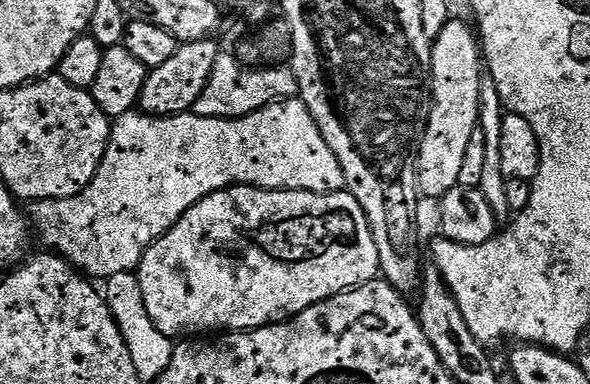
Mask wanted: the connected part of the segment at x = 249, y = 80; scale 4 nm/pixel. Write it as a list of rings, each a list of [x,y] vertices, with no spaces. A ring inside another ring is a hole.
[[[221,53],[218,60],[215,61],[214,69],[211,70],[210,80],[207,81],[206,88],[200,93],[199,99],[195,101],[191,111],[192,113],[167,116],[130,113],[117,118],[109,133],[109,148],[105,150],[105,156],[91,181],[91,185],[87,185],[87,189],[83,189],[75,197],[39,199],[32,204],[31,227],[36,238],[38,235],[49,246],[46,248],[52,249],[56,254],[68,259],[74,267],[80,269],[86,276],[92,277],[94,280],[98,279],[97,281],[104,281],[110,279],[115,273],[136,272],[137,268],[141,266],[141,259],[149,246],[161,238],[166,231],[170,231],[183,217],[183,213],[187,213],[187,209],[191,209],[201,199],[207,198],[216,191],[224,191],[225,188],[234,185],[263,187],[270,191],[314,191],[320,195],[329,195],[333,191],[345,190],[343,169],[339,165],[335,153],[331,153],[327,141],[323,141],[323,133],[319,133],[307,105],[298,97],[297,78],[292,66],[246,67],[236,54]]]

